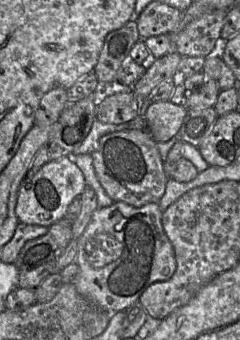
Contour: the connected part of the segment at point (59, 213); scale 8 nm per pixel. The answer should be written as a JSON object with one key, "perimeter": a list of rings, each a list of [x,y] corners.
{"perimeter":[[[63,156],[44,164],[35,174],[27,175],[18,193],[16,215],[20,223],[49,227],[65,218],[71,202],[80,197],[87,183],[77,164],[68,156]]]}

